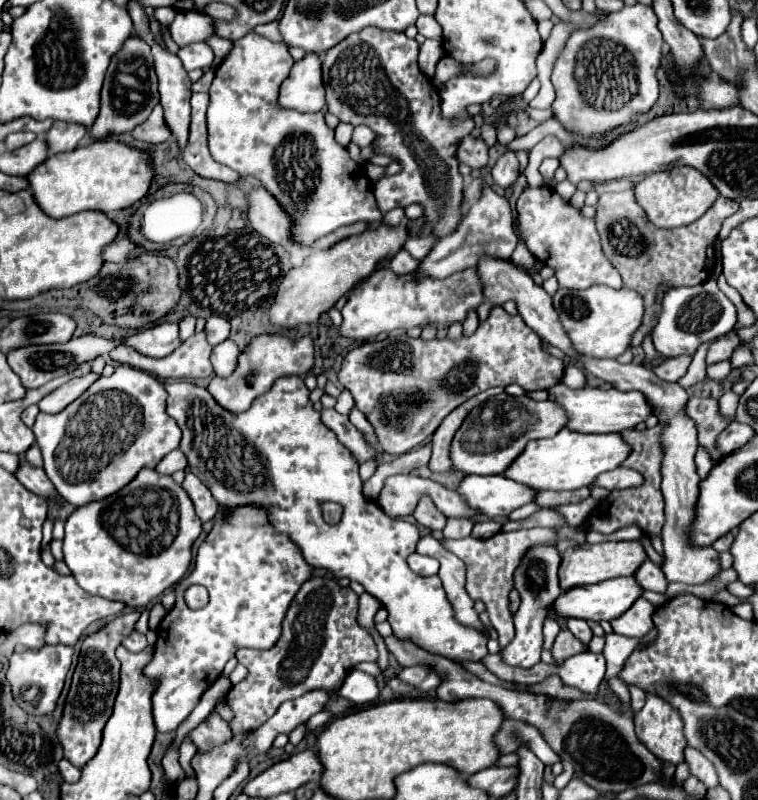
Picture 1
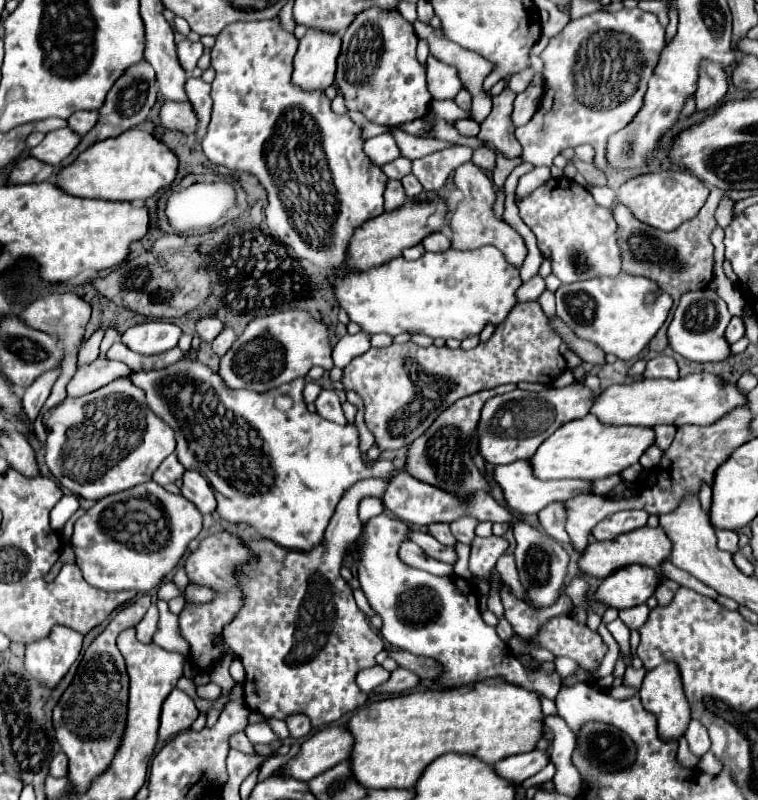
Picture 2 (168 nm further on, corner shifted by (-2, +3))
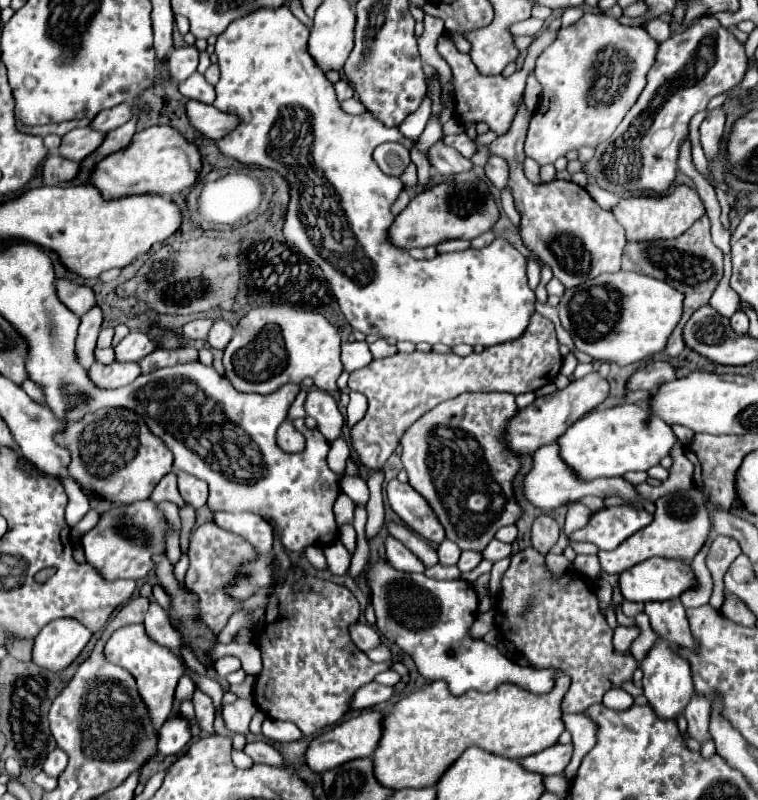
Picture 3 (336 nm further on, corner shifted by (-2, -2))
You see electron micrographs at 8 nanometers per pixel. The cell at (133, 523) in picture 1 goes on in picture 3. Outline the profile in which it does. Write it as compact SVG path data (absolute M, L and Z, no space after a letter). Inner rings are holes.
M141 500L103 512L97 526L91 528L87 534L83 534L81 546L85 550L85 560L103 576L103 580L137 582L147 578L147 574L155 570L153 556L165 552L165 542L169 532L171 532L171 524L157 508L157 504L153 500Z

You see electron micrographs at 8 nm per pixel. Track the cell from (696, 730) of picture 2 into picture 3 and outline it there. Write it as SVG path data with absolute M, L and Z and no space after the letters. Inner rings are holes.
M693 694L687 710L685 710L685 718L687 718L687 734L691 738L695 738L697 742L707 742L711 740L711 732L709 732L709 718L711 718L711 704L707 702L707 698Z

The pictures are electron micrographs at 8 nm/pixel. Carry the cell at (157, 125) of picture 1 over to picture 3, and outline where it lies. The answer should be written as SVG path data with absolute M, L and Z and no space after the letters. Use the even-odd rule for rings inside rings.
M187 102L185 106L189 124L207 138L221 138L223 134L227 134L227 130L231 130L231 126L235 126L235 118L231 118L229 114L221 114L219 110L215 110L215 106L207 106L201 102Z

